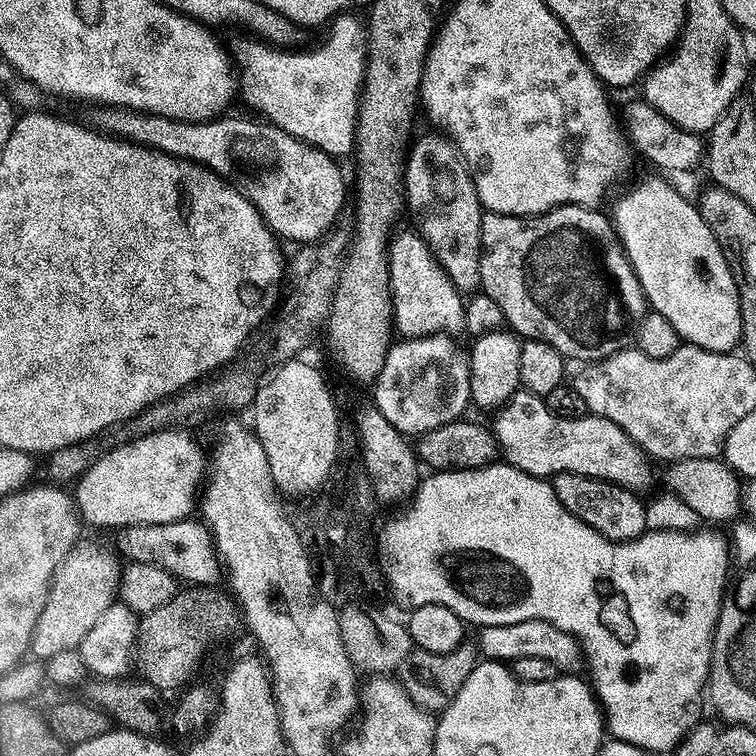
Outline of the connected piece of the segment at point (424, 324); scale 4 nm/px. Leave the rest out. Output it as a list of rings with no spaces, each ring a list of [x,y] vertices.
[[[397,231],[388,245],[388,281],[392,291],[392,323],[395,331],[404,338],[438,335],[456,338],[464,332],[465,297],[448,281],[448,276],[433,259],[424,240],[415,231],[407,231]]]

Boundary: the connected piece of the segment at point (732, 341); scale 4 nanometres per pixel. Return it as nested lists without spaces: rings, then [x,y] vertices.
[[[644,180],[617,202],[614,227],[642,286],[645,301],[651,311],[662,314],[662,318],[678,330],[681,341],[711,352],[732,352],[735,344],[737,347],[741,343],[742,314],[730,266],[726,266],[726,258],[722,258],[714,234],[710,234],[710,226],[702,222],[700,209],[693,201],[691,204],[678,189],[671,188],[664,180]]]

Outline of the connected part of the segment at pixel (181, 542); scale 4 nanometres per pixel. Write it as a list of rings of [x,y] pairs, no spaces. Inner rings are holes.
[[[196,518],[175,520],[165,524],[132,524],[119,533],[120,548],[133,564],[157,564],[177,581],[189,585],[215,585],[222,576],[212,533],[207,524]]]

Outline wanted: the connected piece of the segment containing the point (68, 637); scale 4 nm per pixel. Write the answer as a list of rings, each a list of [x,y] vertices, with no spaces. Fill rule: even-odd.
[[[76,542],[72,554],[56,570],[52,596],[36,630],[36,651],[32,656],[45,660],[54,654],[79,647],[82,633],[115,601],[121,571],[121,563],[102,545]]]

